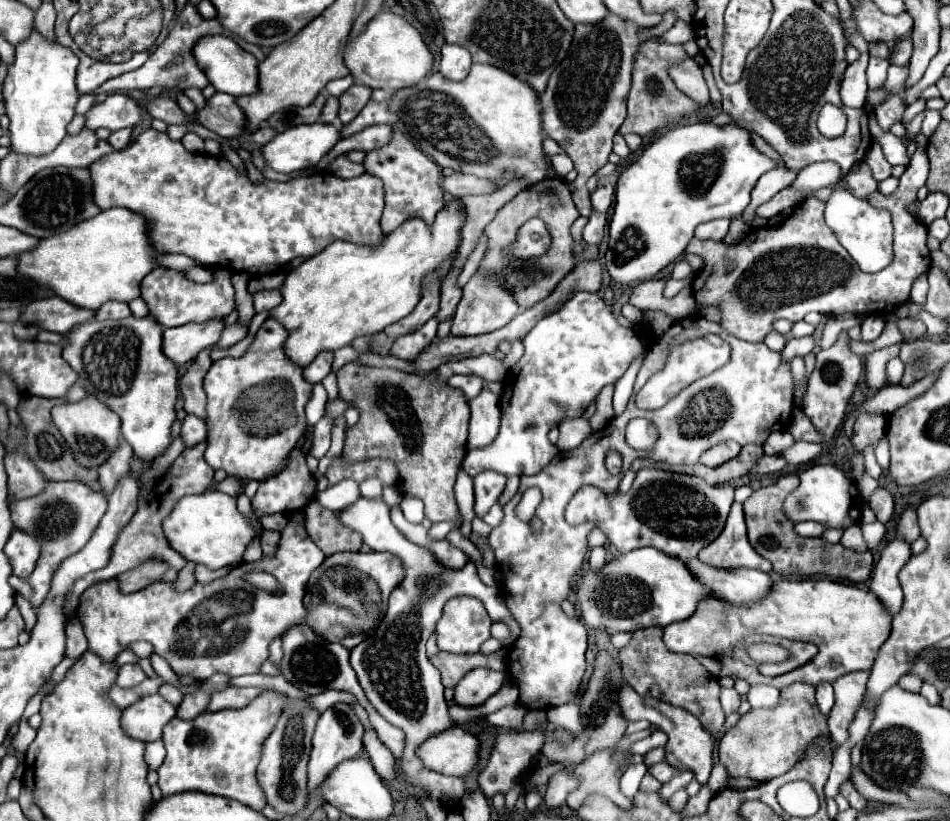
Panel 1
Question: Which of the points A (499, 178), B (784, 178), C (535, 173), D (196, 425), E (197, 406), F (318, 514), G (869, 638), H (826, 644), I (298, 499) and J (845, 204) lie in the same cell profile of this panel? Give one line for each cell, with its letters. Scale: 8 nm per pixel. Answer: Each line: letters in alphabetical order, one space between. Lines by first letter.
A C
B
D
E
F
G H
I
J

